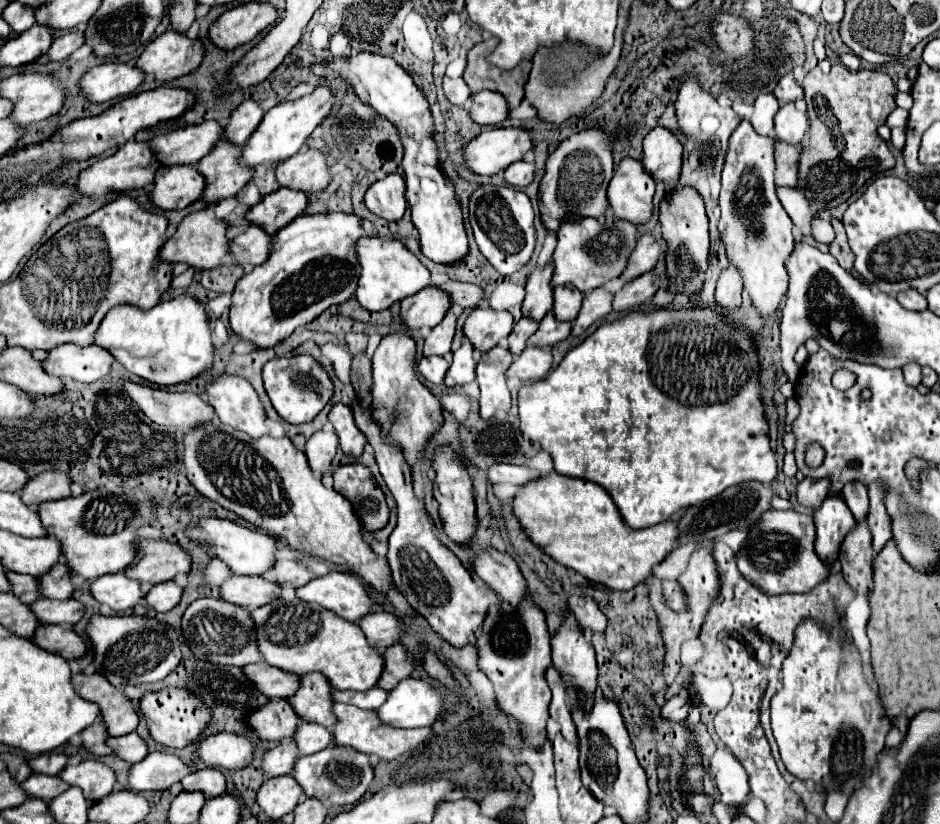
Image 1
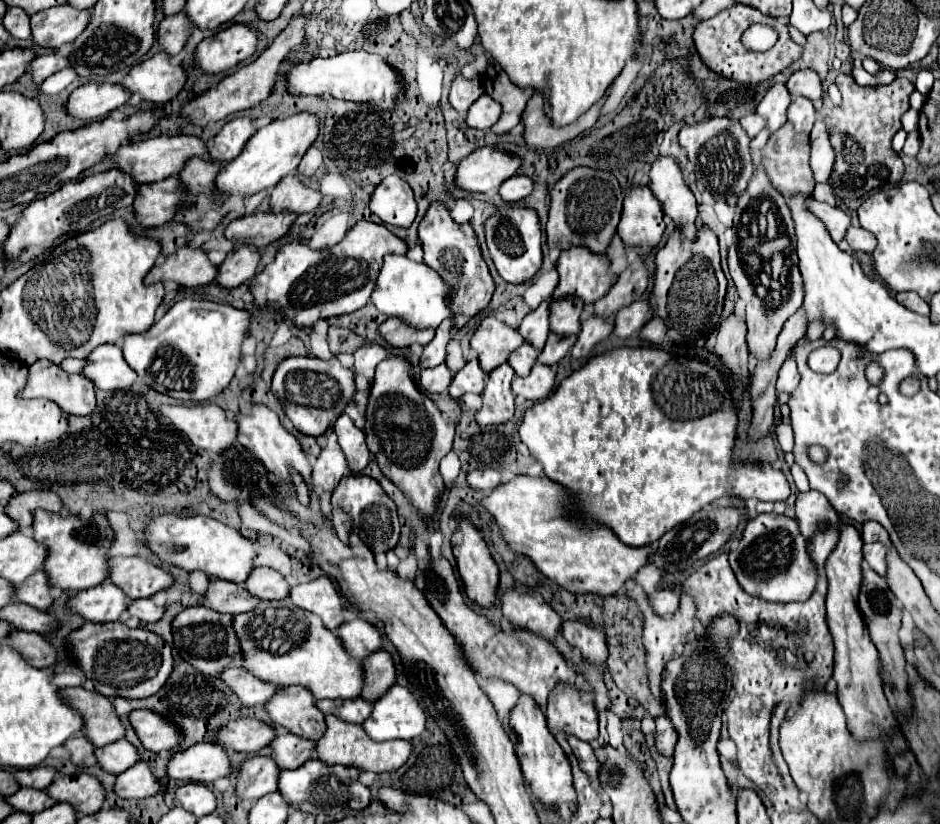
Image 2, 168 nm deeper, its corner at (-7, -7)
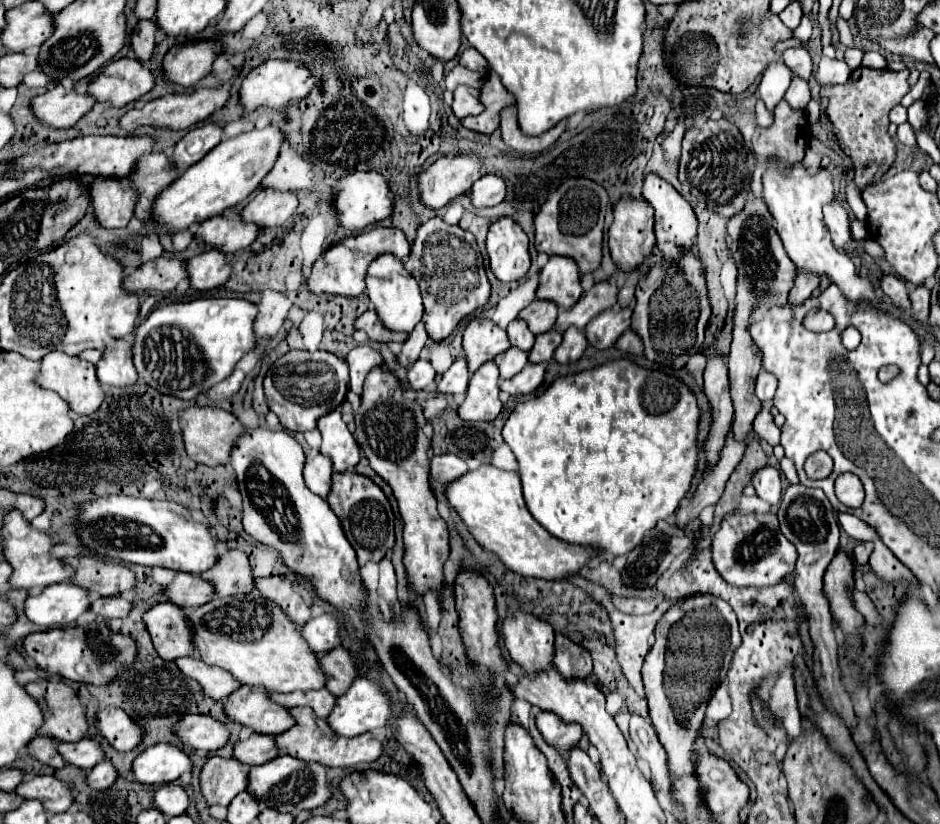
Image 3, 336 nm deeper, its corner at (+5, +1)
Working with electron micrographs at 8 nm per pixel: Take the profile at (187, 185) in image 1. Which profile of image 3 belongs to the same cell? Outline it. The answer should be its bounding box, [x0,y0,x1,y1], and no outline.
[89,179,137,229]

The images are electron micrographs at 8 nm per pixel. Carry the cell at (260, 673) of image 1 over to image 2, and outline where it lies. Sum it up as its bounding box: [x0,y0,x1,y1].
[221,669,279,705]

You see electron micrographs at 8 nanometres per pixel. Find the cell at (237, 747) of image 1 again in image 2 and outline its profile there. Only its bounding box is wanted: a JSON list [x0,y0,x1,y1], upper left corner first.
[169,743,231,783]

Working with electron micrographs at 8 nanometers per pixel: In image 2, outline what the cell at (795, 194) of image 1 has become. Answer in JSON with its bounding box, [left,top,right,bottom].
[805,199,851,243]

